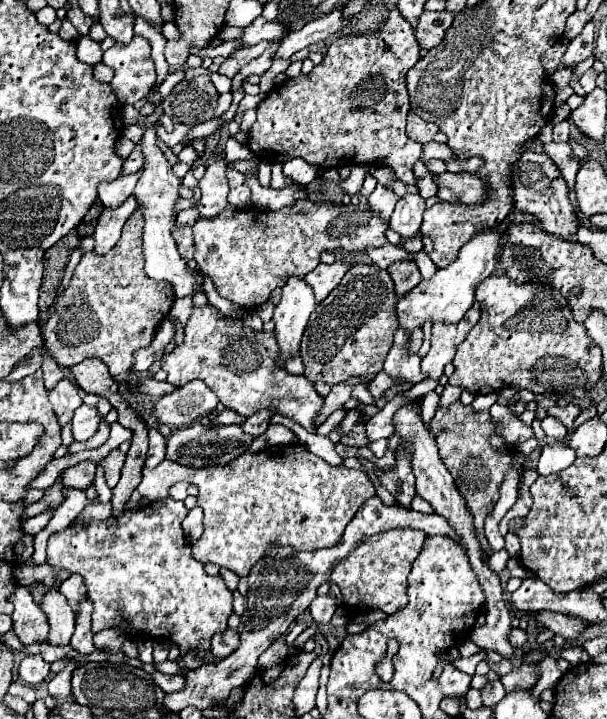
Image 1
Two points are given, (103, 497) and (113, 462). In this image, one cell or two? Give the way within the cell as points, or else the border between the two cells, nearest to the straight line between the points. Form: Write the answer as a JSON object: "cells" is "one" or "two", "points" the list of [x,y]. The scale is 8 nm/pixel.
{"cells":"two","points":[[101,463],[101,465],[104,468],[106,482],[108,483],[108,486],[110,486],[110,488],[112,489]]}

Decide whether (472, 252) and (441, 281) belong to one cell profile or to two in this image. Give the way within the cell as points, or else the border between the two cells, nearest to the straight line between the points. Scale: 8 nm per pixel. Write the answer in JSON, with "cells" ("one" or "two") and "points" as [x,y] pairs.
{"cells":"one","points":[[457,281]]}

